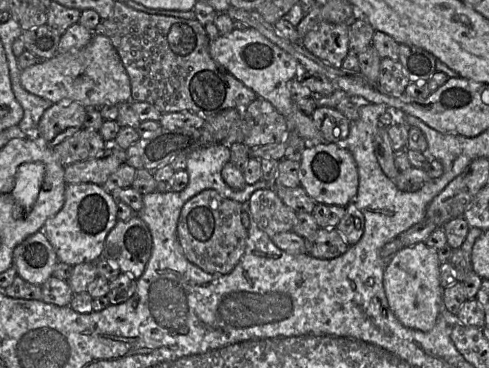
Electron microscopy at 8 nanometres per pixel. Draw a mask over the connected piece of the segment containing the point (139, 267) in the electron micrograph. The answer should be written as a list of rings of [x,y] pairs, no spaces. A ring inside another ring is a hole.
[[[138,216],[118,220],[108,233],[102,257],[112,261],[123,274],[138,279],[152,252],[152,236],[147,224]]]

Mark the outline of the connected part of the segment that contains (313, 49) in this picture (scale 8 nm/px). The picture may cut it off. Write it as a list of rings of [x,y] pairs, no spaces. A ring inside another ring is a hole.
[[[319,22],[305,34],[301,43],[311,54],[340,69],[349,51],[349,28],[343,24]]]

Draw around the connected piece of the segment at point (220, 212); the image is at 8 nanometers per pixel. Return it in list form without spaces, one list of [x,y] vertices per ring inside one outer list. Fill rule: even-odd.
[[[213,189],[203,190],[182,207],[177,238],[189,262],[210,274],[228,274],[245,253],[247,228],[242,223],[242,204],[221,196]]]

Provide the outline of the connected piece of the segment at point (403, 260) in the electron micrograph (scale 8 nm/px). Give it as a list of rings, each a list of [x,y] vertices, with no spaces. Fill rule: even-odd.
[[[424,242],[403,247],[386,264],[383,274],[385,295],[390,309],[403,326],[422,332],[435,326],[442,292],[439,266],[437,250]]]

